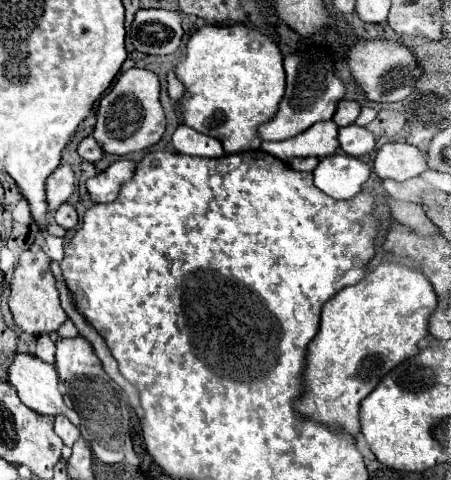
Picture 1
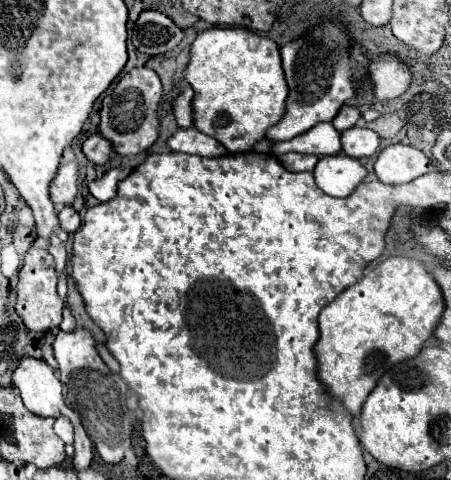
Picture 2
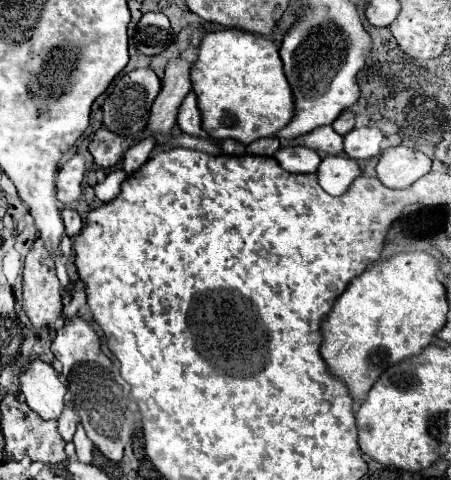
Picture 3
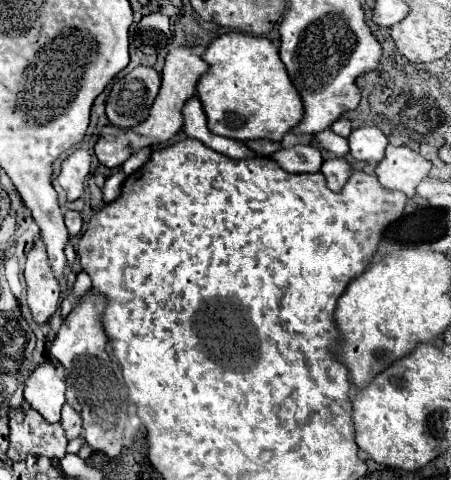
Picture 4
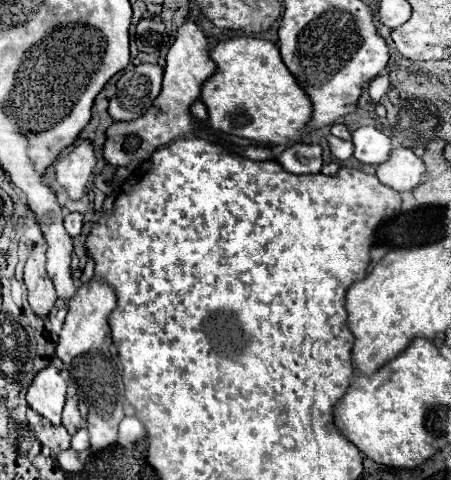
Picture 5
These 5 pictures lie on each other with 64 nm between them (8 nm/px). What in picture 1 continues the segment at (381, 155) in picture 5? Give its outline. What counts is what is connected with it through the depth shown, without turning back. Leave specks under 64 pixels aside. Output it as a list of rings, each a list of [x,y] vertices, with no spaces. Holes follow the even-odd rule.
[[[350,124],[350,126],[342,126],[338,130],[338,142],[340,148],[350,154],[350,156],[364,156],[370,154],[374,150],[374,134],[362,126]]]

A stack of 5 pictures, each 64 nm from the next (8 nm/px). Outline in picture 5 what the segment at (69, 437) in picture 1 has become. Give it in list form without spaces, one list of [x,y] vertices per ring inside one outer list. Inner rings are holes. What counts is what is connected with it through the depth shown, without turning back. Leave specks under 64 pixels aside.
[[[66,400],[66,404],[64,404],[64,412],[62,412],[62,424],[64,424],[64,428],[68,430],[68,434],[76,434],[80,428],[84,428],[84,424],[86,424],[86,420],[80,416],[80,412],[78,412],[78,402],[76,400]]]

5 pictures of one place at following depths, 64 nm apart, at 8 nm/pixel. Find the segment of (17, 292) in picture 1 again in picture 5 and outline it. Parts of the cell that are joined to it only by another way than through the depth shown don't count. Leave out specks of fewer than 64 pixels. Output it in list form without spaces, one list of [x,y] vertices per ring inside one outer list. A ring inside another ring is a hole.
[[[46,244],[34,246],[32,254],[28,256],[24,266],[24,282],[28,286],[28,302],[34,314],[46,318],[58,300],[54,284],[46,272]]]

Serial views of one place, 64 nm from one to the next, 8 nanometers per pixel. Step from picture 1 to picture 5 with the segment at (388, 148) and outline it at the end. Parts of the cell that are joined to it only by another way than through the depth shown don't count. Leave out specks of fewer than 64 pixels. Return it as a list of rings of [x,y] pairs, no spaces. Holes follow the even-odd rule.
[[[394,148],[390,158],[378,166],[376,176],[384,186],[406,192],[414,190],[420,184],[424,172],[426,164],[410,148]]]

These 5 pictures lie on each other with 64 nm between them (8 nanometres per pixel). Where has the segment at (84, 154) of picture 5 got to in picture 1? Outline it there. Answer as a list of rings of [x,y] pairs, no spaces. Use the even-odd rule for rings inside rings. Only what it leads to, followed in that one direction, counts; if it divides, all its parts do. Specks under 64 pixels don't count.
[[[68,164],[58,166],[46,180],[46,204],[48,208],[62,206],[74,190],[74,172]]]

